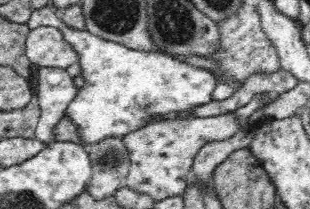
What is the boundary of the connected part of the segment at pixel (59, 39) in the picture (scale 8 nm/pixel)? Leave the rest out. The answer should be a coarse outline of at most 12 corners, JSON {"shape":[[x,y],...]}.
{"shape":[[52,26],[31,30],[26,56],[36,67],[66,68],[76,51]]}

